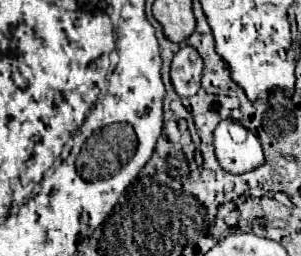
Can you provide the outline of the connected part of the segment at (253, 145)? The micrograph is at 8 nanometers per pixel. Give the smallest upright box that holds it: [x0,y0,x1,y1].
[213,120,265,176]

